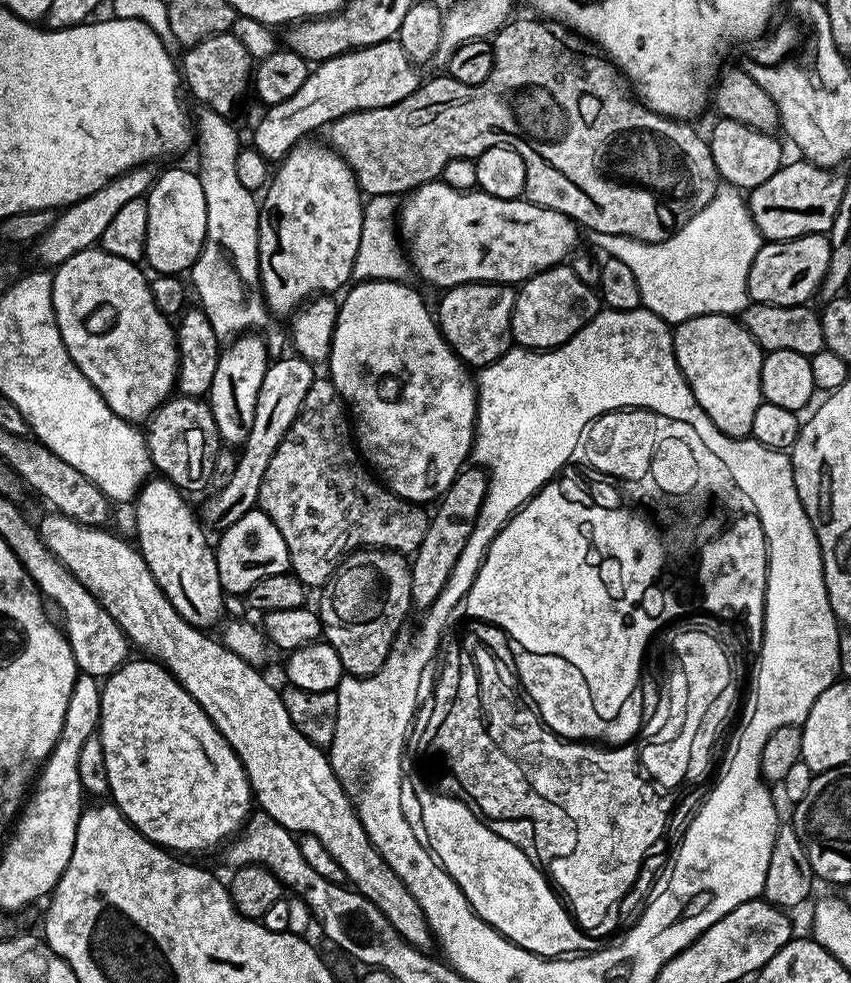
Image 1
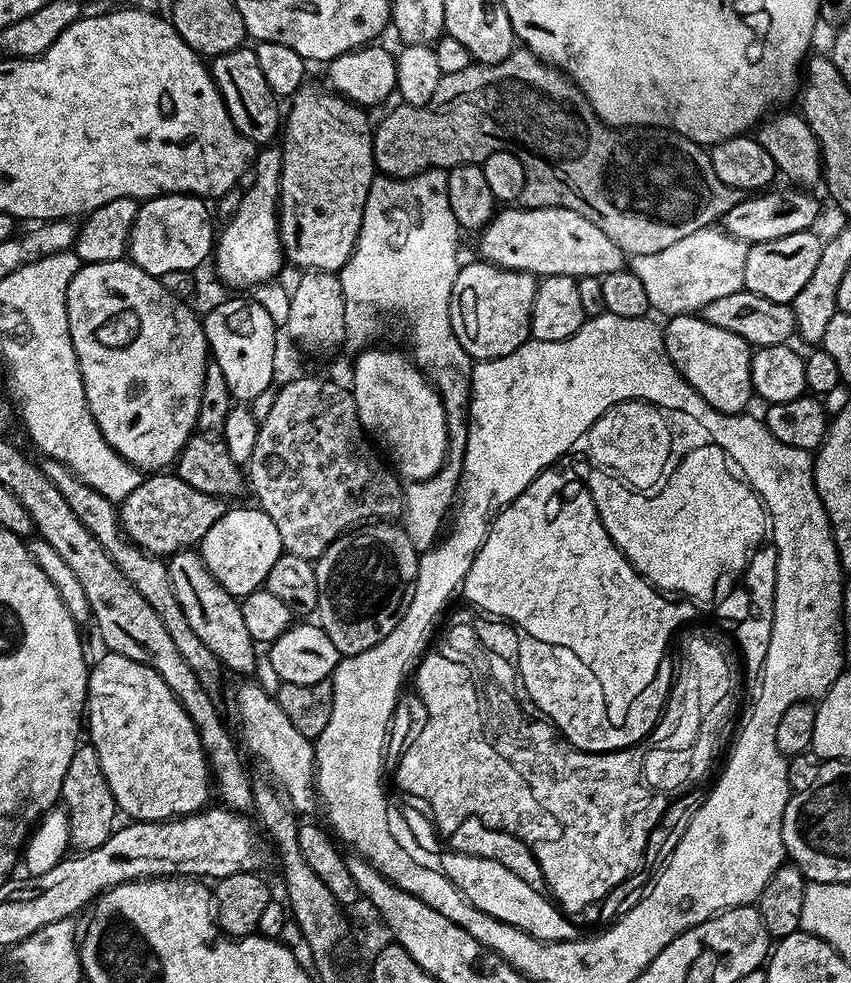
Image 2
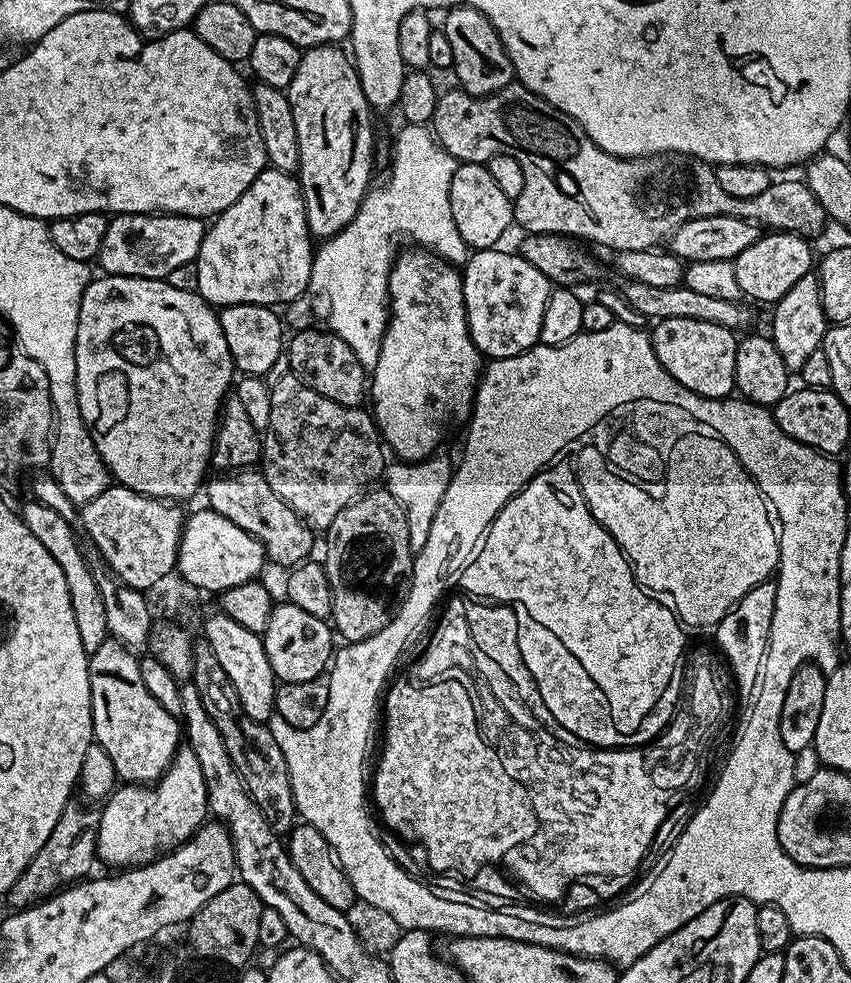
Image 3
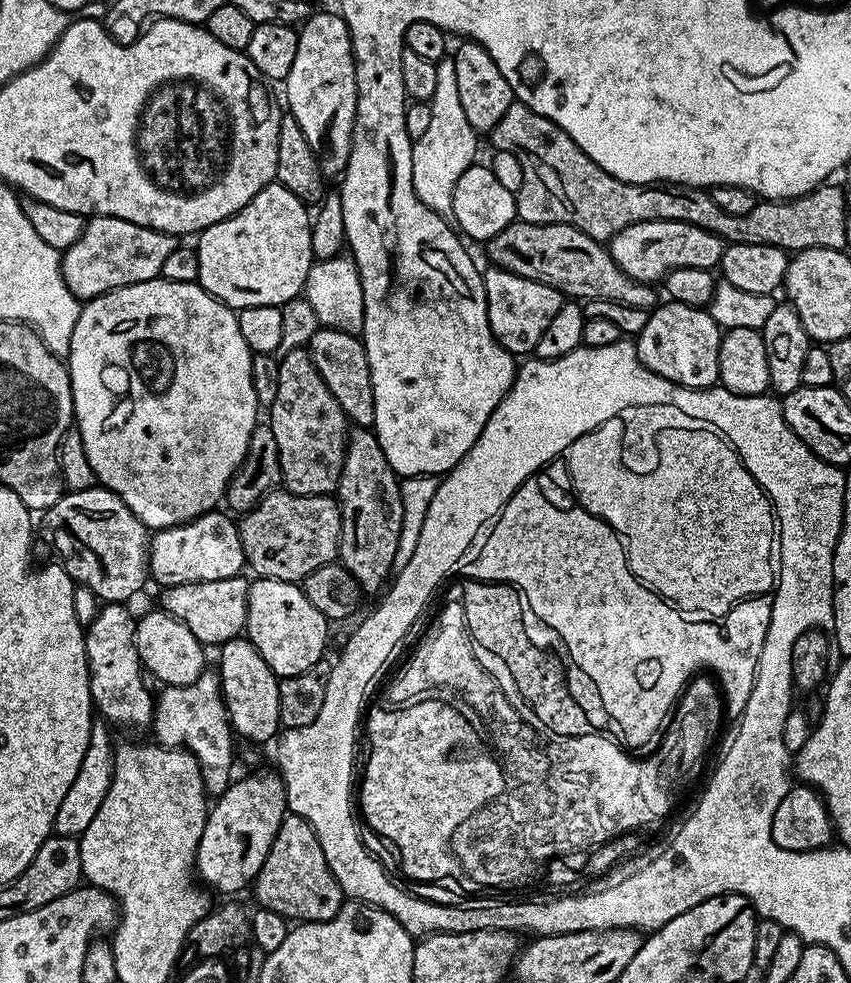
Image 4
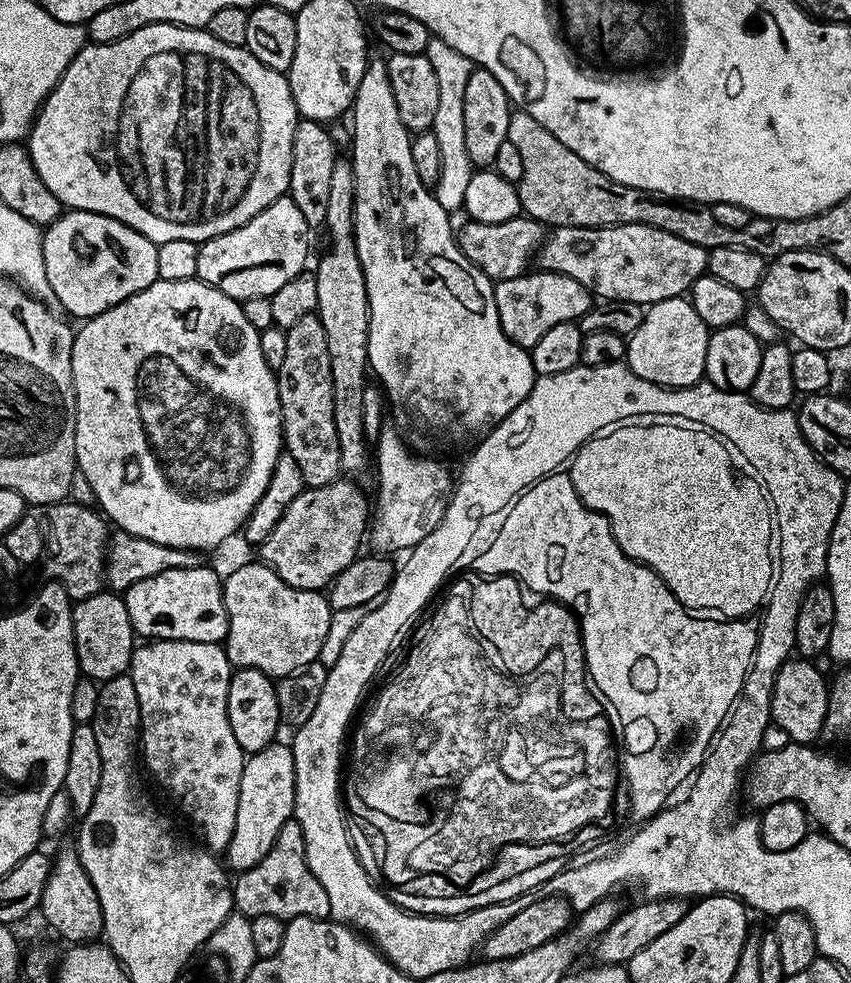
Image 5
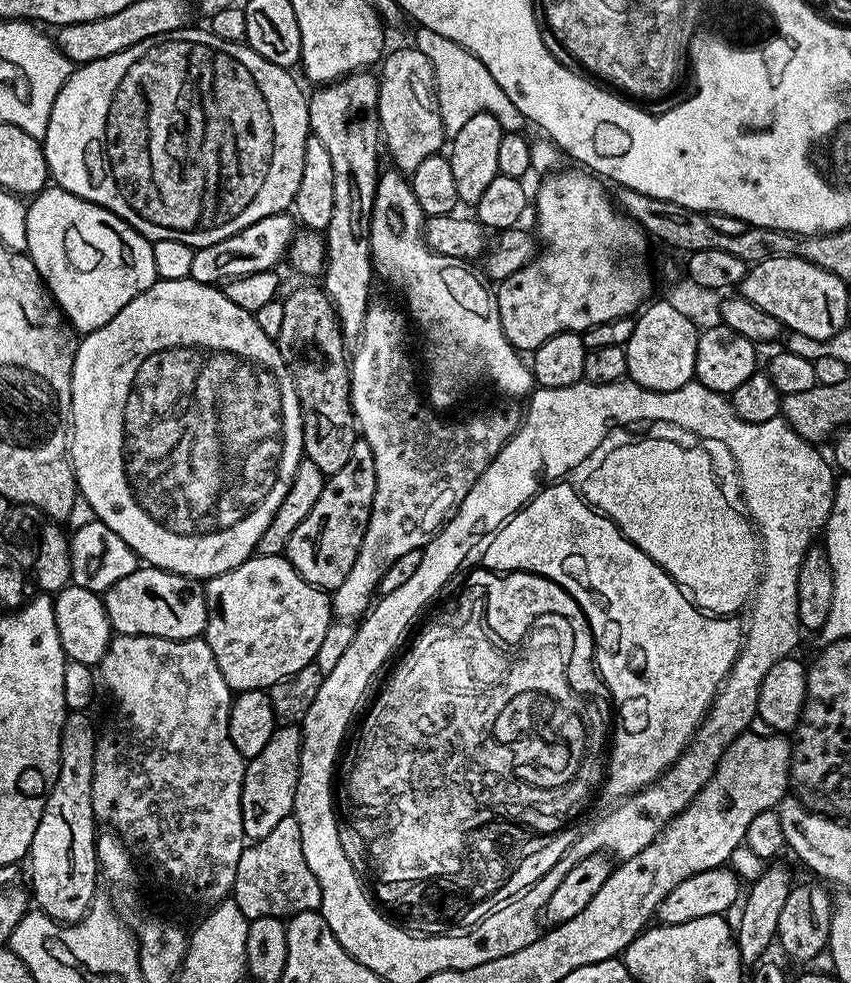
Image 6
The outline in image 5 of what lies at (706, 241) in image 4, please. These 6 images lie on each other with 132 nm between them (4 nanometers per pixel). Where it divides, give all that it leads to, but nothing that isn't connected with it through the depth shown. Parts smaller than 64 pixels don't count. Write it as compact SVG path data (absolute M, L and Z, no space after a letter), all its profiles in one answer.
M619 224L605 228L562 226L552 228L545 235L544 243L534 257L534 264L537 269L545 272L561 272L574 278L582 287L587 288L593 297L600 300L638 302L647 306L662 302L666 298L691 293L696 279L707 273L708 254L709 249L694 246L694 242L678 238L678 234L666 234L666 230L658 230L645 224Z

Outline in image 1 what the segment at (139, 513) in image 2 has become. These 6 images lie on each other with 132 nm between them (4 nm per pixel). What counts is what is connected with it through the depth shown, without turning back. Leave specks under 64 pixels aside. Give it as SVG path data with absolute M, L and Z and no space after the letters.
M297 354L289 355L282 357L281 360L273 359L269 363L266 378L262 378L262 390L258 390L258 406L254 406L254 426L250 426L250 434L239 449L234 478L230 478L230 482L226 482L222 490L212 492L204 504L202 520L209 529L228 528L234 522L238 522L242 514L257 507L266 466L270 466L274 450L278 450L282 438L290 430L302 406L302 398L306 398L306 390L310 390L312 381L317 379L318 372L315 372L317 369L312 362L304 360Z

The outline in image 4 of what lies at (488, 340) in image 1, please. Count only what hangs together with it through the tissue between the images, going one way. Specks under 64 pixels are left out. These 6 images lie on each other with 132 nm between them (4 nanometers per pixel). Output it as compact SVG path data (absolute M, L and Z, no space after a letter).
M500 278L504 280L485 279L486 310L489 312L489 326L494 338L509 352L535 353L538 346L538 338L542 338L542 330L550 326L554 314L566 302L560 295L545 284L539 284L533 280L521 280L519 278Z

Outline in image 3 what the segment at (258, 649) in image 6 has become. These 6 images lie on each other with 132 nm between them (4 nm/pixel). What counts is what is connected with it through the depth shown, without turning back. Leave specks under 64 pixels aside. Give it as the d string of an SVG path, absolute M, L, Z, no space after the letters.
M287 602L277 603L270 614L270 622L262 633L266 658L274 670L277 681L310 682L310 678L321 675L329 667L334 656L334 632L328 620L314 618L306 610Z

